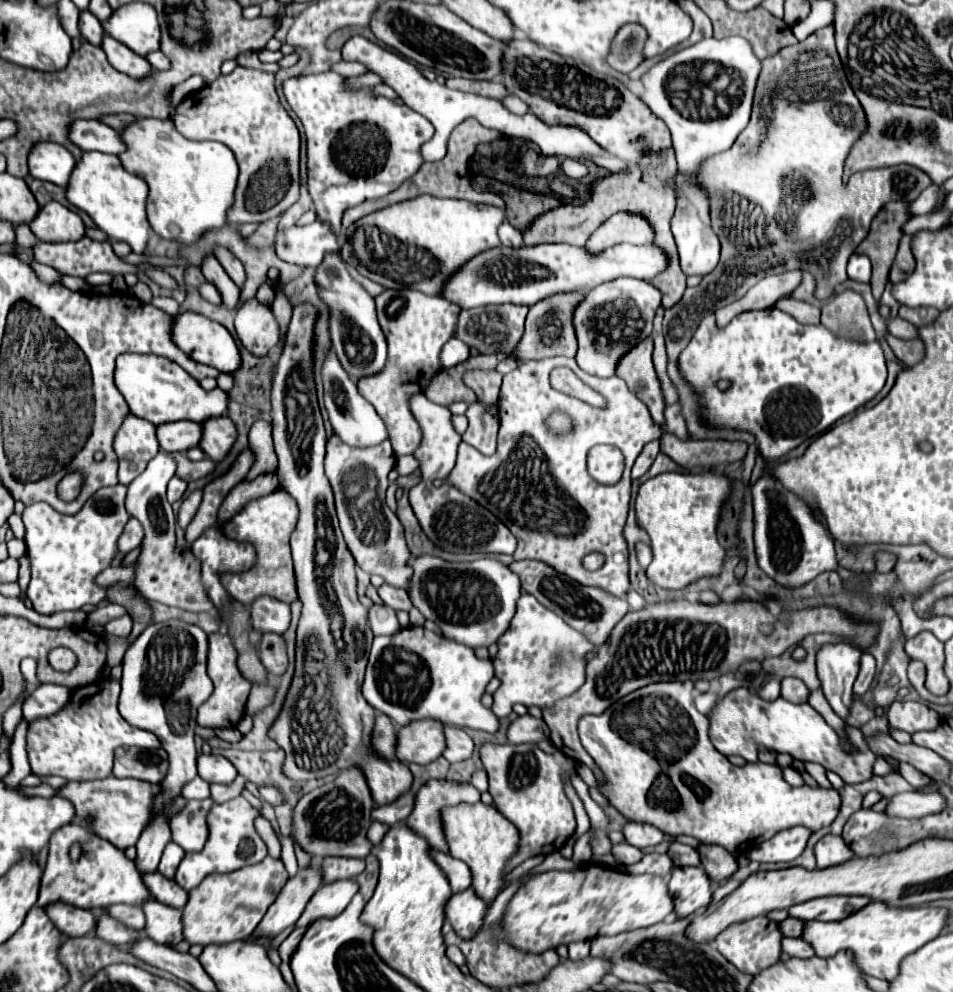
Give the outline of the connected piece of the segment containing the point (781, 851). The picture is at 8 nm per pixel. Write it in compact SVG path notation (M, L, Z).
M790 827L780 833L776 833L772 839L764 841L756 849L748 853L752 861L764 861L764 863L780 863L780 861L792 861L796 859L810 837L810 829L806 827Z

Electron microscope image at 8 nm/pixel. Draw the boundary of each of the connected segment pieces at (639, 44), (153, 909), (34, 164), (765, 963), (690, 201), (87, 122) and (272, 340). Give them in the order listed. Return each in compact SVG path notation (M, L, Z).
M636 23L622 25L612 39L610 53L606 57L608 65L620 73L628 73L634 67L638 67L644 61L642 49L646 39L648 39L648 33L642 25L636 25Z
M156 899L142 903L146 915L144 933L154 939L156 943L174 947L182 941L182 923L180 923L180 909L168 907Z
M40 141L40 143L32 145L32 149L28 153L30 175L34 179L48 181L48 183L54 183L60 187L68 185L68 179L70 179L74 165L76 165L76 159L60 143Z
M754 917L750 921L740 921L740 923L732 923L728 925L722 933L716 935L714 943L716 943L716 949L730 961L734 963L742 973L750 973L750 975L756 975L760 973L762 969L778 963L778 957L782 953L780 949L780 939L782 939L782 933L778 931L778 923L776 921L770 921L766 917Z
M684 185L682 195L676 199L676 213L672 217L672 233L678 245L678 257L680 257L680 267L690 275L708 275L720 259L720 241L716 233L710 227L710 215L708 215L708 195L702 189L694 189L692 185Z
M76 119L68 129L68 141L82 151L118 155L124 149L120 133L96 119Z
M256 299L246 301L236 313L236 335L256 357L268 355L268 351L278 345L280 337L272 309L260 305Z

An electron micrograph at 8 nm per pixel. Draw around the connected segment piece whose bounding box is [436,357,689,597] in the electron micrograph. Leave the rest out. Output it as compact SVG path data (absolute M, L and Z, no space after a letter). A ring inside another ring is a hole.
M552 357L520 363L518 369L504 375L498 415L498 451L492 457L486 457L474 447L460 443L452 473L446 481L436 481L436 485L452 485L494 513L518 539L514 559L544 561L582 585L594 585L616 597L624 597L630 589L628 547L622 537L630 505L630 469L642 447L652 439L660 439L668 432L681 440L689 439L678 402L667 407L664 427L656 425L648 407L620 377L600 379L584 373L574 359ZM554 367L570 367L582 383L606 399L606 407L598 409L556 391L548 379ZM556 411L566 413L572 419L572 433L550 433L546 419ZM600 443L618 447L626 459L624 475L616 485L596 483L586 471L586 455L592 445ZM592 551L606 557L604 567L598 571L586 571L582 567L582 557Z

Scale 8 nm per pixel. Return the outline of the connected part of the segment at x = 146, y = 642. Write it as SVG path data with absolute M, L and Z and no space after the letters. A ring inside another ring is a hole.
M166 621L152 623L150 627L146 627L124 655L124 675L118 711L130 725L154 733L160 739L170 761L168 773L160 783L160 791L152 799L154 815L150 819L150 825L144 827L136 843L136 867L142 873L156 871L160 855L170 841L166 809L176 797L180 797L182 787L196 777L196 709L212 695L214 689L210 677L206 675L206 653L208 635L202 629L182 621Z

